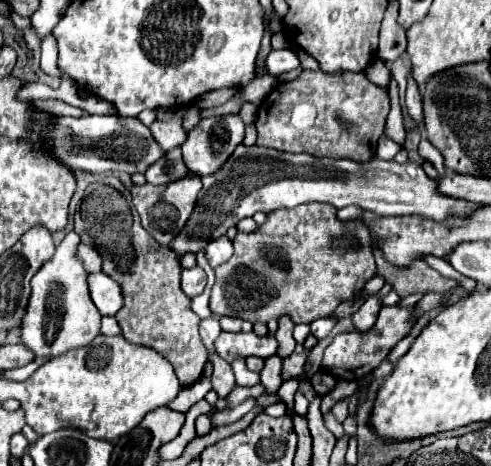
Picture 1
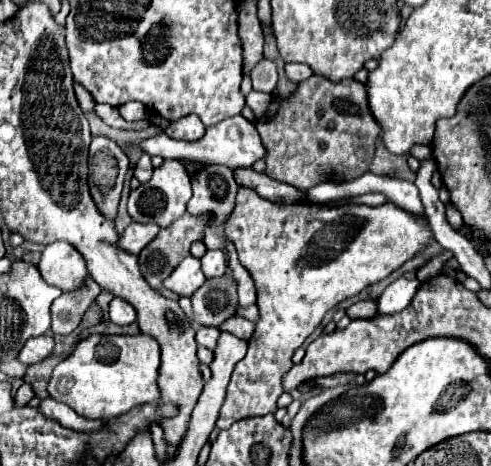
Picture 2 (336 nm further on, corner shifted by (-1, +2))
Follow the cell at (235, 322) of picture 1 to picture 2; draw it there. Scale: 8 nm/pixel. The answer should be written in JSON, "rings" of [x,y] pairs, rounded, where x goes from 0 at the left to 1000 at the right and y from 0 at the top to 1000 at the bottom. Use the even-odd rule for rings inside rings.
{"rings":[[[470,680],[462,693],[458,693],[458,706],[466,715],[475,715],[479,723],[491,723],[491,727],[507,727],[515,706],[519,706],[519,693],[515,689],[503,689],[495,680]]]}

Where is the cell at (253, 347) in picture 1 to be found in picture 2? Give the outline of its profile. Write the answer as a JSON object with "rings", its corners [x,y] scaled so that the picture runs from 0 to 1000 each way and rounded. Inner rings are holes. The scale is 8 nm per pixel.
{"rings":[[[405,702],[401,706],[401,736],[422,745],[422,749],[438,749],[442,723],[446,723],[446,706],[442,702]]]}

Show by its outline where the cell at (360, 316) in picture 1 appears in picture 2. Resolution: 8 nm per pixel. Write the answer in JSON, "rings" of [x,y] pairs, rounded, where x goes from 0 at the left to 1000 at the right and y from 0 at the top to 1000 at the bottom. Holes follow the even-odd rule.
{"rings":[[[809,599],[800,603],[768,642],[772,646],[772,672],[813,672],[817,663],[825,663],[833,655],[833,646],[841,642],[841,633],[849,629],[849,616],[857,607],[849,599]]]}

